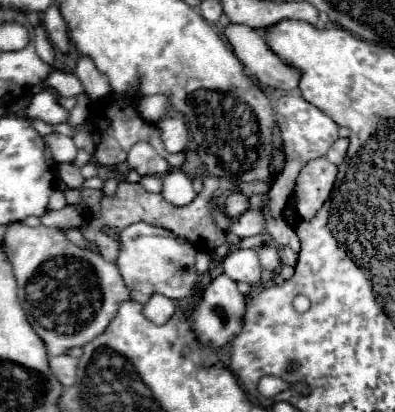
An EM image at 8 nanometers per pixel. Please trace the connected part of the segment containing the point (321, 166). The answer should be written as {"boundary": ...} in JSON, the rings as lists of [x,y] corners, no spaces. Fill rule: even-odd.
{"boundary":[[[313,159],[301,169],[295,185],[299,199],[297,215],[301,219],[311,219],[321,209],[321,205],[325,203],[325,199],[333,189],[335,177],[337,177],[337,167],[327,159]]]}

